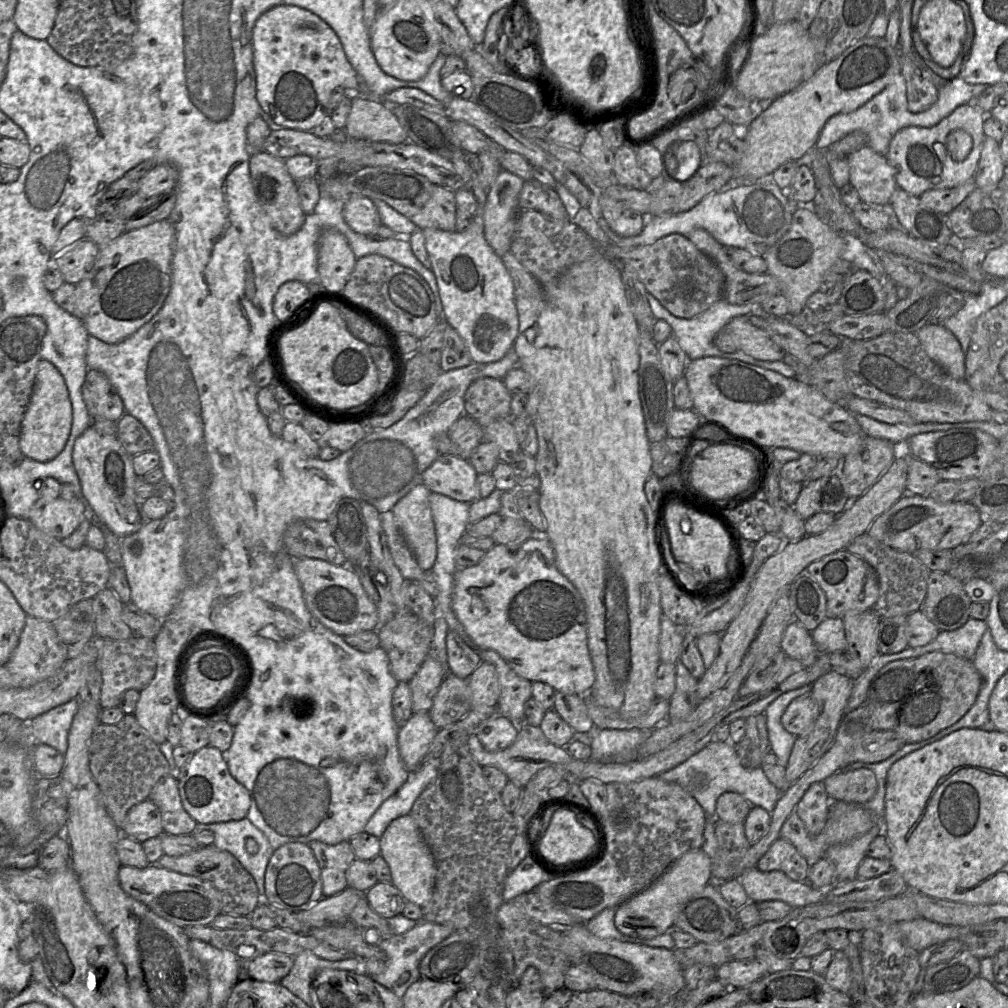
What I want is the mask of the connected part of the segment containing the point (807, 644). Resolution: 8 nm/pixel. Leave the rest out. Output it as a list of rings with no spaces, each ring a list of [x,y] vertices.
[[[795,619],[784,632],[781,649],[786,656],[796,659],[804,665],[812,665],[819,655],[811,632]]]

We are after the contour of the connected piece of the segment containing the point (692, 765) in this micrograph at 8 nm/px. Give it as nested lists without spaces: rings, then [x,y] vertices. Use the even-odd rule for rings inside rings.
[[[713,739],[699,752],[692,755],[678,766],[667,770],[660,775],[661,779],[680,785],[695,798],[708,817],[715,818],[716,802],[718,797],[725,792],[736,792],[742,795],[752,806],[758,806],[772,813],[781,791],[773,785],[761,767],[747,768],[742,765],[737,754],[736,746],[730,741],[718,741]],[[704,773],[707,777],[705,787],[694,786],[694,776]]]

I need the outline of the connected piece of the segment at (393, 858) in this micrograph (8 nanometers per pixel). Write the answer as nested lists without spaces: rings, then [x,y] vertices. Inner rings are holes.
[[[408,814],[393,820],[380,838],[380,847],[380,855],[390,867],[391,883],[401,892],[406,901],[419,907],[425,906],[432,896],[436,865],[413,818]]]

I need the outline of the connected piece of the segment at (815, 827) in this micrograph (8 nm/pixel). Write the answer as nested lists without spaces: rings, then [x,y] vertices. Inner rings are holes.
[[[822,782],[813,783],[798,802],[795,812],[811,835],[818,835],[824,829],[830,805]]]

